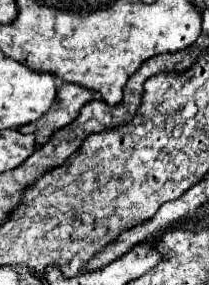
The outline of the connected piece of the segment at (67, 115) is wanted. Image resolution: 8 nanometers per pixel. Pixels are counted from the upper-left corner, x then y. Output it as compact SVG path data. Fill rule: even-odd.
M59 82L59 92L55 98L55 104L51 106L51 110L37 122L25 124L21 128L23 134L33 132L37 136L37 146L43 146L51 140L51 136L61 130L63 126L71 124L81 108L95 98L95 92L91 92L89 88L83 88L79 84L69 84L69 82Z

